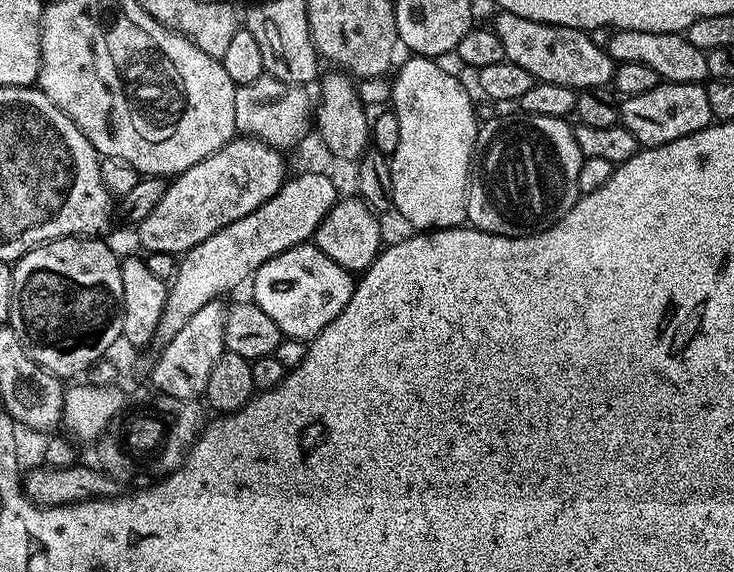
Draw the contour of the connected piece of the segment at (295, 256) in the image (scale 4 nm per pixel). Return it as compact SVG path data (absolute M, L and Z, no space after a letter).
M307 242L294 246L264 265L258 266L250 277L251 299L278 326L281 337L290 340L311 342L350 302L356 288L353 273L346 271L334 258L322 254L315 243Z

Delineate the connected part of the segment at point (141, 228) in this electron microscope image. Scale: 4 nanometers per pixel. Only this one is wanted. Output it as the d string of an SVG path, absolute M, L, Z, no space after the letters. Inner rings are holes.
M233 138L229 144L222 146L214 154L202 158L202 162L190 166L190 170L181 172L168 184L166 194L162 194L162 202L158 202L158 206L154 206L154 211L146 214L146 218L142 218L142 222L135 229L136 236L144 247L143 251L162 254L186 253L218 230L230 226L238 218L245 217L268 199L274 198L286 180L284 160L280 156L283 155L277 149L268 147L261 140Z

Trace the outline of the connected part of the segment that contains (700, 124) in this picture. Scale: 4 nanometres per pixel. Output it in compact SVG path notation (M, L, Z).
M661 82L658 86L654 86L654 90L646 90L646 94L623 97L618 104L618 120L622 127L630 130L630 134L634 134L637 145L645 148L657 148L674 142L678 138L686 138L686 134L694 134L713 123L710 98L706 98L705 85L687 84L686 82L674 82L673 84Z

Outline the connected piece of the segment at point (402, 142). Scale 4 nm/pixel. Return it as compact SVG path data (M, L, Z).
M409 55L409 60L397 67L396 80L390 84L390 108L398 118L398 150L390 157L392 170L392 208L400 211L400 216L408 224L413 224L416 230L439 230L442 228L459 228L468 218L468 178L474 168L474 153L477 151L476 134L478 131L478 119L476 120L476 108L472 105L472 96L464 89L464 84L456 76L451 76L442 63L425 56Z

